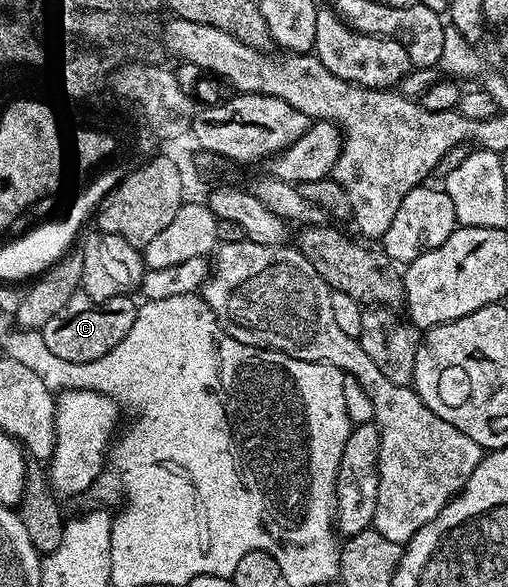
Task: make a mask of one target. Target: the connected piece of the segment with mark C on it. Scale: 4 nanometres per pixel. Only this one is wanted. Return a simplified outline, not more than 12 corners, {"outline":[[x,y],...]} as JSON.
{"outline":[[75,292],[42,330],[77,364],[101,360],[130,334],[131,295]]}

